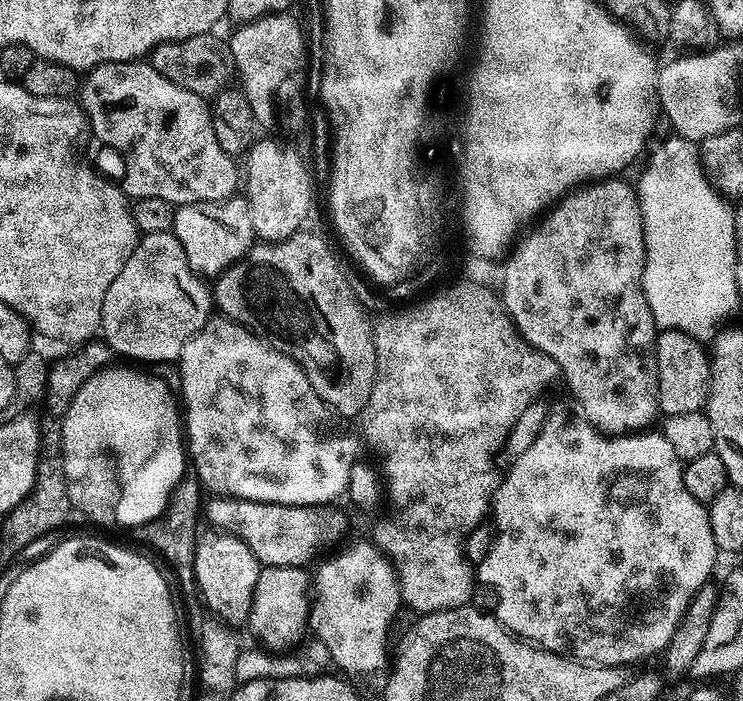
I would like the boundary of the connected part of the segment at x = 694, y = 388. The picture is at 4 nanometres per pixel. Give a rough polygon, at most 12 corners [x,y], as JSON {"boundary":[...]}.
{"boundary":[[695,335],[656,337],[665,417],[699,412],[712,361]]}

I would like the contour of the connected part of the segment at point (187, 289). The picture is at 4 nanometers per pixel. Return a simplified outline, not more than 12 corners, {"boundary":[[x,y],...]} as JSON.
{"boundary":[[174,233],[143,234],[99,331],[129,361],[175,361],[214,296]]}

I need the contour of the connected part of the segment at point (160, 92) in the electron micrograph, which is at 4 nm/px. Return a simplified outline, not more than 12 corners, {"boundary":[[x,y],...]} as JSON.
{"boundary":[[99,64],[78,100],[125,196],[214,204],[242,172],[200,92]]}

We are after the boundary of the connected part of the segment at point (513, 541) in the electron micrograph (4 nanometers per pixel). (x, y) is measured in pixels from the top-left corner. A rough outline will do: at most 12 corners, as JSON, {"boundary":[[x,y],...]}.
{"boundary":[[553,411],[474,576],[513,636],[623,669],[713,579],[663,431]]}

